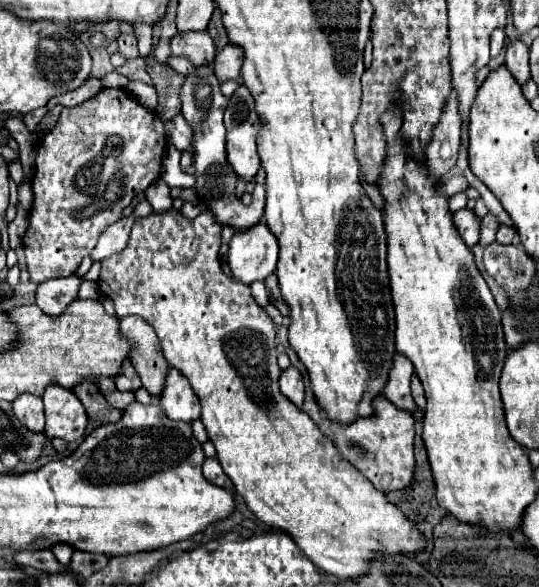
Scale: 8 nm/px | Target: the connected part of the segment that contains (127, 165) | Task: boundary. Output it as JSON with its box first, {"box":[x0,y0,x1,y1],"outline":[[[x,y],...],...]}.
{"box":[24,89,164,283],"outline":[[[102,89],[92,99],[62,109],[56,127],[36,143],[36,165],[32,175],[34,203],[28,219],[30,225],[24,235],[26,263],[36,283],[76,273],[82,259],[96,247],[100,235],[120,219],[122,209],[160,177],[164,147],[164,123],[156,113],[142,107],[126,89]]]}

